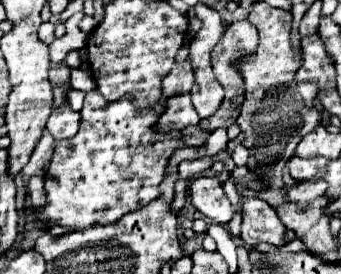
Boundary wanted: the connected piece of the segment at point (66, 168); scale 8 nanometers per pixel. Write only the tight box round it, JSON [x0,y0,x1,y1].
[26,58,194,230]

